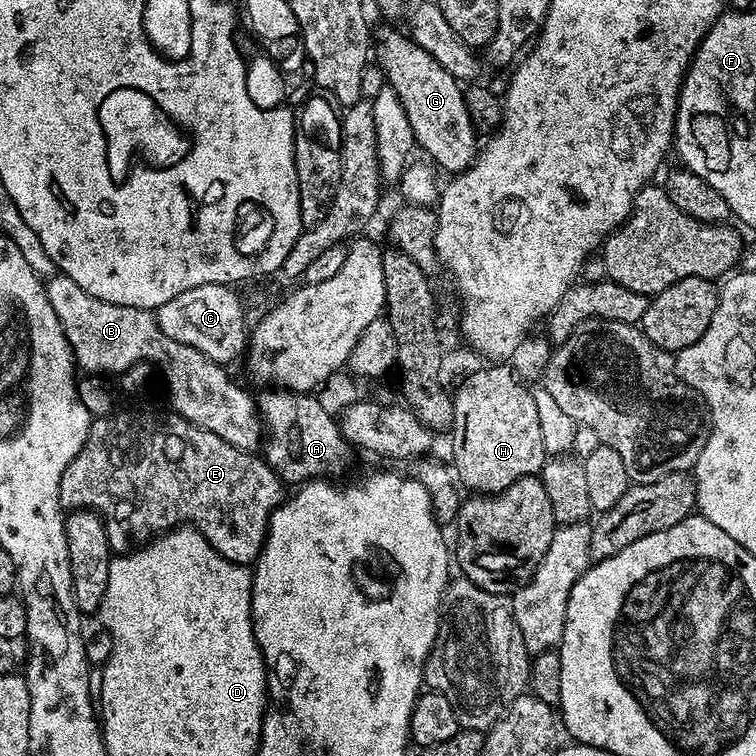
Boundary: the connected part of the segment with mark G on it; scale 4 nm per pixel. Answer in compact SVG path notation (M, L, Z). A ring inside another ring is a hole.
M392 26L384 27L388 28L374 36L374 60L384 71L387 87L398 94L406 118L410 118L416 148L424 151L437 169L445 168L448 174L465 172L476 159L478 133L472 124L472 115L466 110L461 81L446 74L446 70L442 70L422 46L415 44L411 36L403 31L395 32Z

